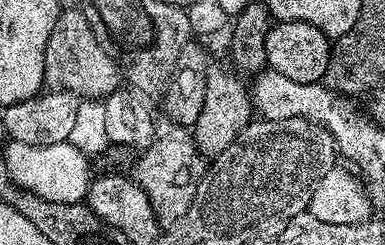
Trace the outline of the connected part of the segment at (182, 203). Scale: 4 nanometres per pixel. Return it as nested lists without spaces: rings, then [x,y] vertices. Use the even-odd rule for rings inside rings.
[[[176,124],[162,129],[153,143],[136,155],[131,177],[147,196],[161,228],[172,228],[181,221],[195,200],[197,186],[207,173],[207,158],[193,143],[193,135],[186,127]]]

